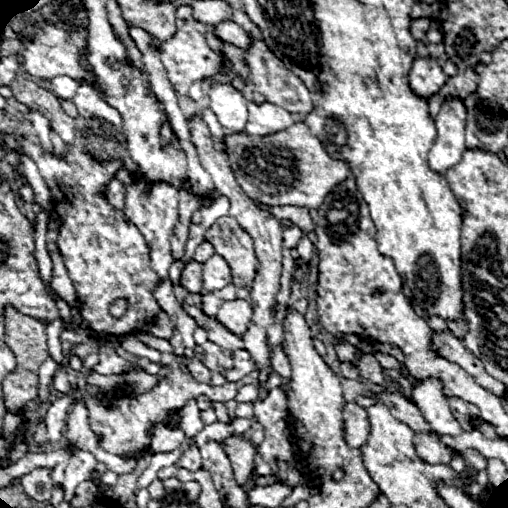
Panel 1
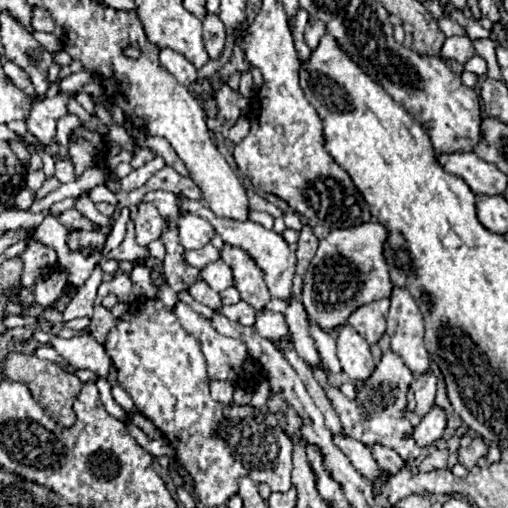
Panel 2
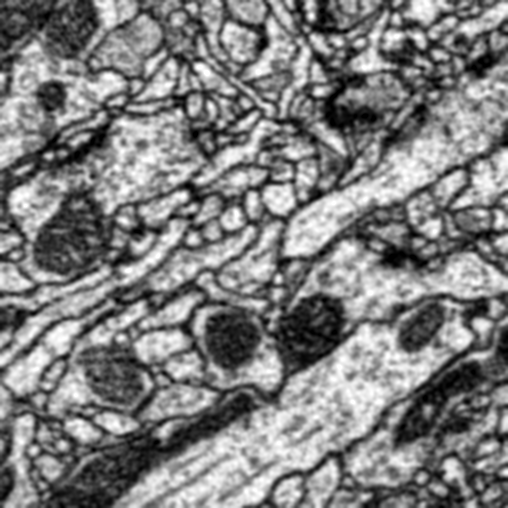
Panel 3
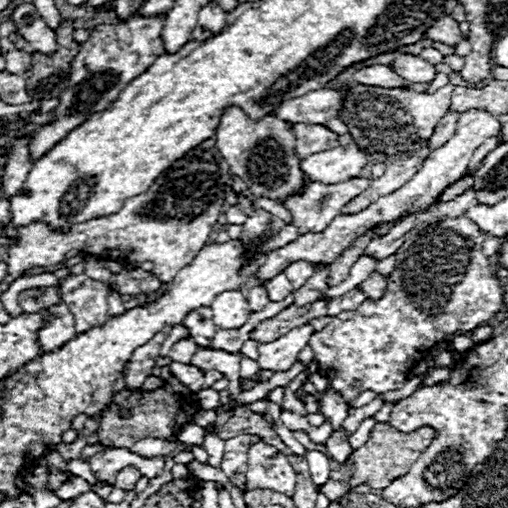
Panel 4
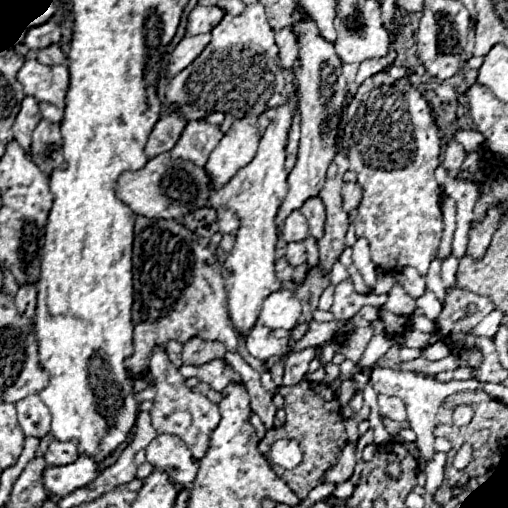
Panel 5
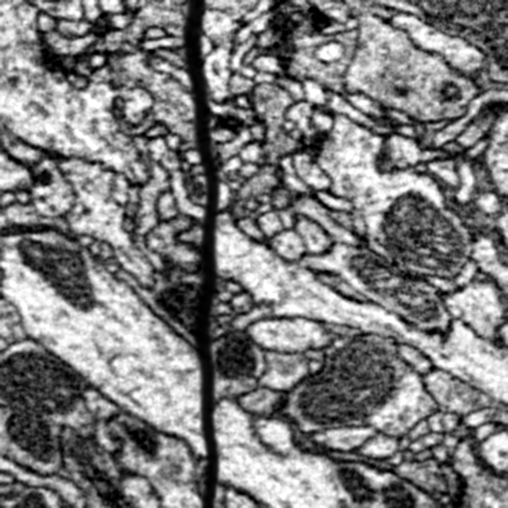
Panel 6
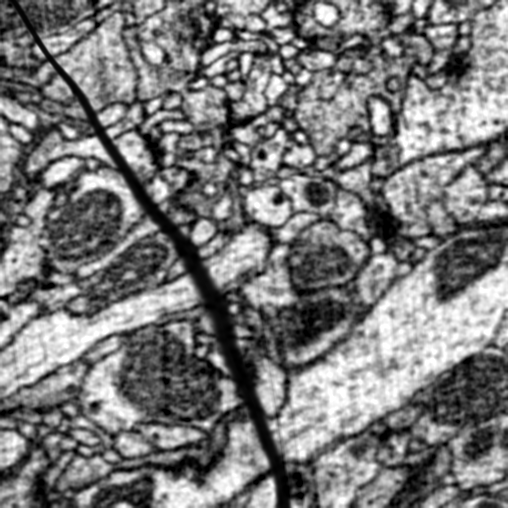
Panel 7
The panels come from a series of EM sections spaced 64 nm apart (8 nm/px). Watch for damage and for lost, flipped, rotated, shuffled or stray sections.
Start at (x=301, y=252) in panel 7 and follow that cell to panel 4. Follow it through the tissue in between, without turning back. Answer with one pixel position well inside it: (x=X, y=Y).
(x=138, y=280)

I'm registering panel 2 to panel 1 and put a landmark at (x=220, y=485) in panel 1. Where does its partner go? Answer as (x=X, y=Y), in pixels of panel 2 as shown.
(x=48, y=144)

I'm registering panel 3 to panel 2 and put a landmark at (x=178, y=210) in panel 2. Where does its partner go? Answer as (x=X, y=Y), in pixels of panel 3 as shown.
(x=301, y=180)

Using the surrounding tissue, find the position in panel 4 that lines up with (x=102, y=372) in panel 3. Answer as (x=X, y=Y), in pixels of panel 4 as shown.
(x=401, y=130)

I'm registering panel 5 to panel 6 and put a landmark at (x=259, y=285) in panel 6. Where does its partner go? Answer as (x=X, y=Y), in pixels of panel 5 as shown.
(x=246, y=215)

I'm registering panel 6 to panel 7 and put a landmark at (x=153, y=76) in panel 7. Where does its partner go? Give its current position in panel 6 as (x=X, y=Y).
(x=328, y=71)

